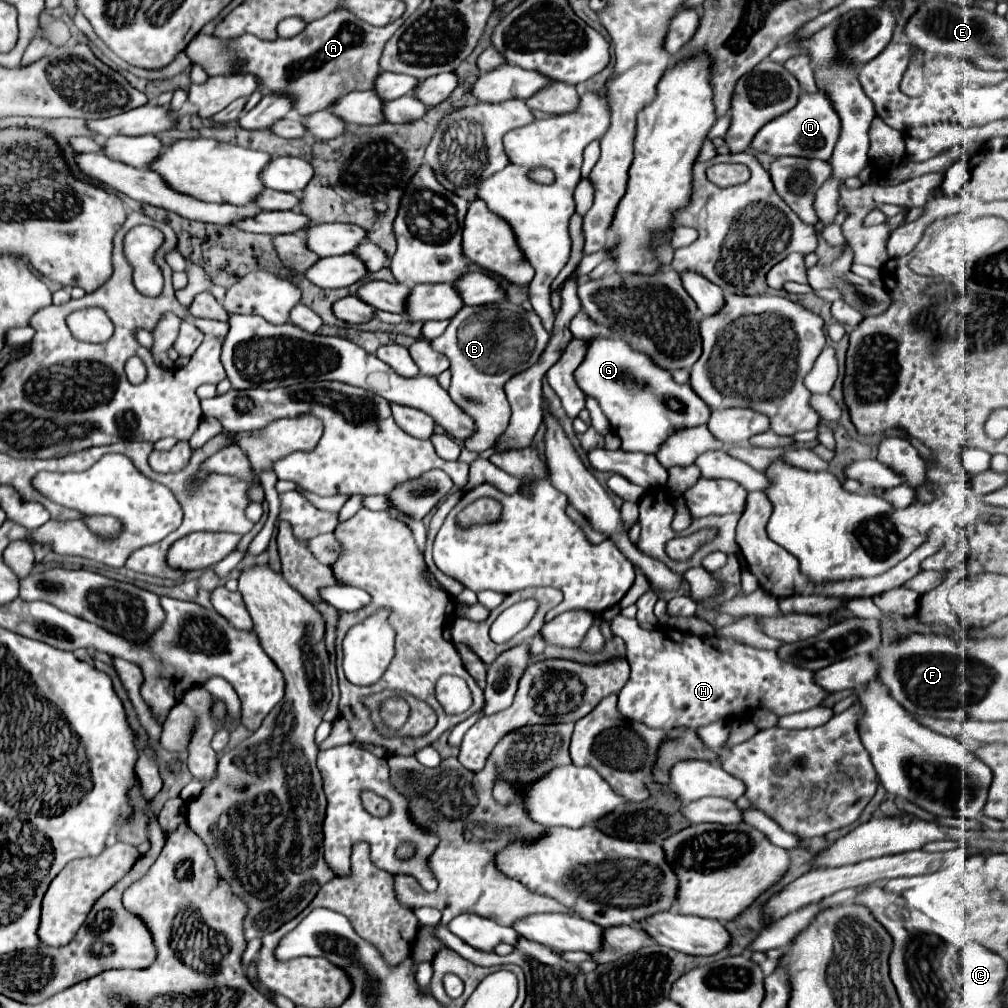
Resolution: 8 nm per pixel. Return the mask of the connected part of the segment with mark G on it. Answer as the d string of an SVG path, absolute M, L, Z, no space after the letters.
M591 340L585 360L575 370L575 380L587 396L599 402L613 432L621 438L621 448L627 452L655 454L675 430L703 426L711 416L709 406L689 384L677 384L671 372L655 366L649 356L633 352L621 340Z

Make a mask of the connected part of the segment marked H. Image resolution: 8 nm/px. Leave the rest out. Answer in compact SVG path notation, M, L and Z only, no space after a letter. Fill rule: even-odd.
M621 614L609 620L609 626L611 632L625 642L630 666L629 680L619 692L617 710L623 718L643 722L651 728L671 730L685 726L697 730L761 706L777 716L785 716L815 708L827 696L827 692L813 682L811 670L791 666L769 650L755 650L719 636L693 636L675 628L649 632L639 628L637 620Z

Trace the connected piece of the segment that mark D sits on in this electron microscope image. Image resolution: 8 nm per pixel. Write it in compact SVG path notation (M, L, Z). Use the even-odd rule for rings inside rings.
M823 92L801 94L795 108L791 108L787 114L781 114L779 118L773 118L755 134L751 148L769 156L803 156L827 162L833 154L839 130L839 116L835 114L831 102L825 98Z

